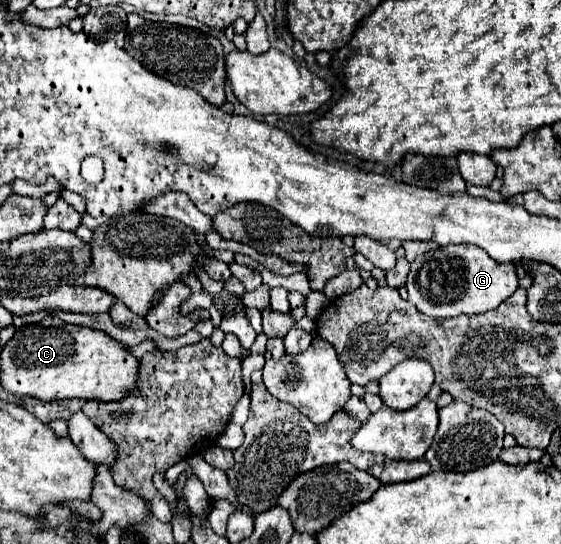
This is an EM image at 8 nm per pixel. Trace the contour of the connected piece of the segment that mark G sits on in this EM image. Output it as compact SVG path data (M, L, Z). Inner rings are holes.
M446 245L440 251L416 257L406 281L408 301L424 315L436 319L490 311L506 301L516 287L518 277L512 263L498 263L480 247L470 245Z

